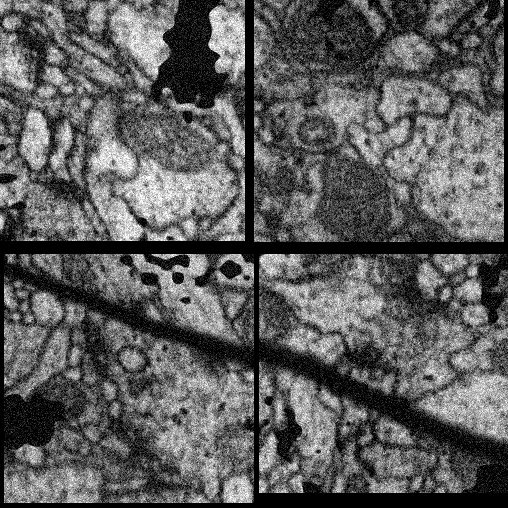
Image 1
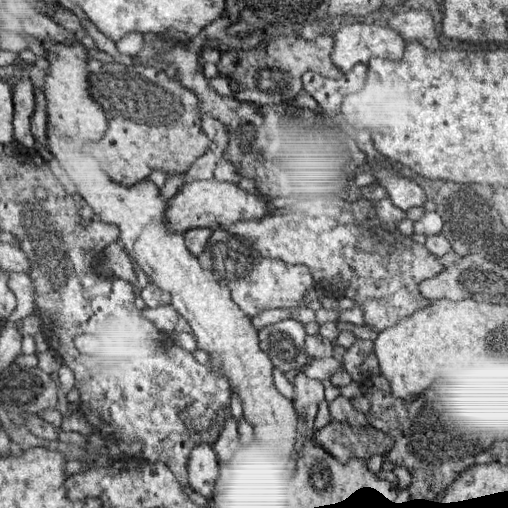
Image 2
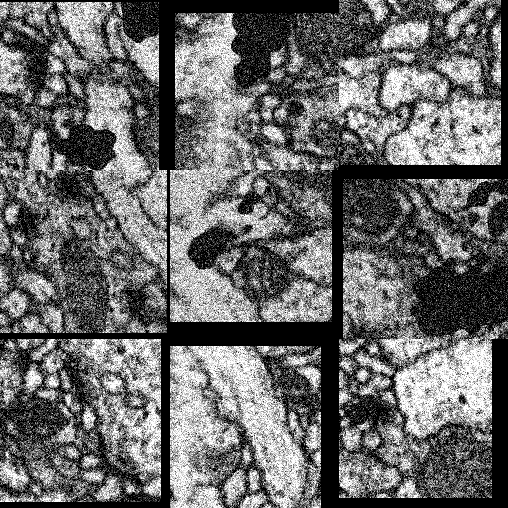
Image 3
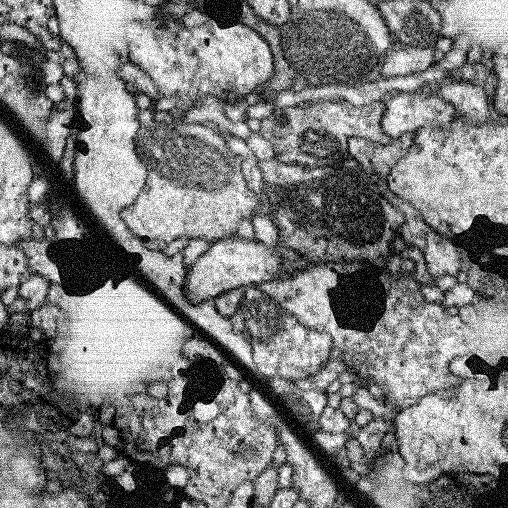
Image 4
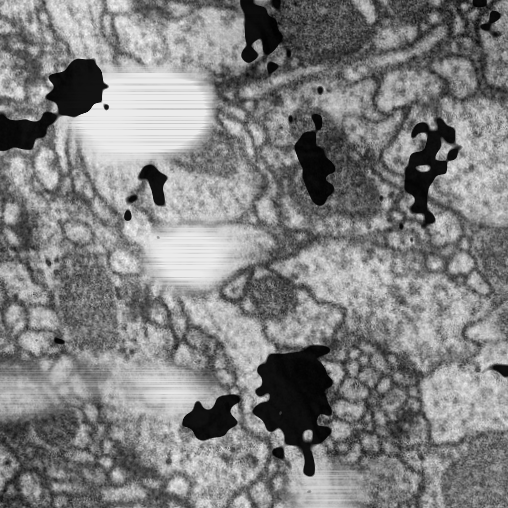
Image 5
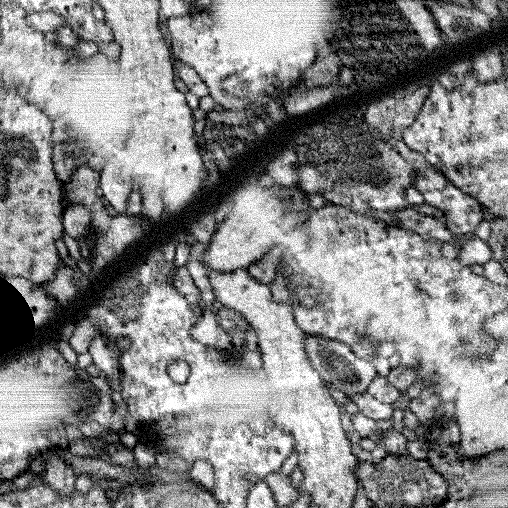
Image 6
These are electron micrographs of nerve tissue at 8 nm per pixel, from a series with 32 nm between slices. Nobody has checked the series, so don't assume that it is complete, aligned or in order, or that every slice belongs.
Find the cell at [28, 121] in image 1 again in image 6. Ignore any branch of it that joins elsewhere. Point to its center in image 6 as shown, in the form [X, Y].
[114, 183]

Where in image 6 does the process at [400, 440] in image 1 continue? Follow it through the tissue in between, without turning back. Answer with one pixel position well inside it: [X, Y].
[396, 443]

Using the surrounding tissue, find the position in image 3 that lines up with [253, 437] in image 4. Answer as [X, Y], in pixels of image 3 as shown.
[219, 443]

